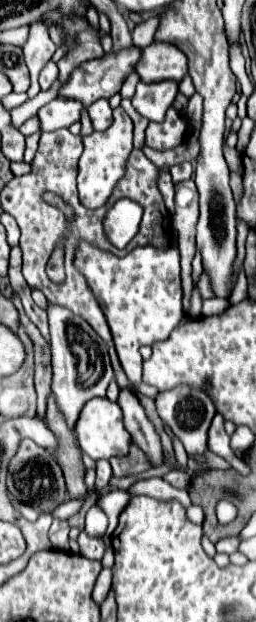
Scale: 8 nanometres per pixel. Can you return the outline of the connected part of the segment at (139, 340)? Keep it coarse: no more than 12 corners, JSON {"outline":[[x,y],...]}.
{"outline":[[81,242],[127,378],[183,320],[179,250],[117,258]]}

